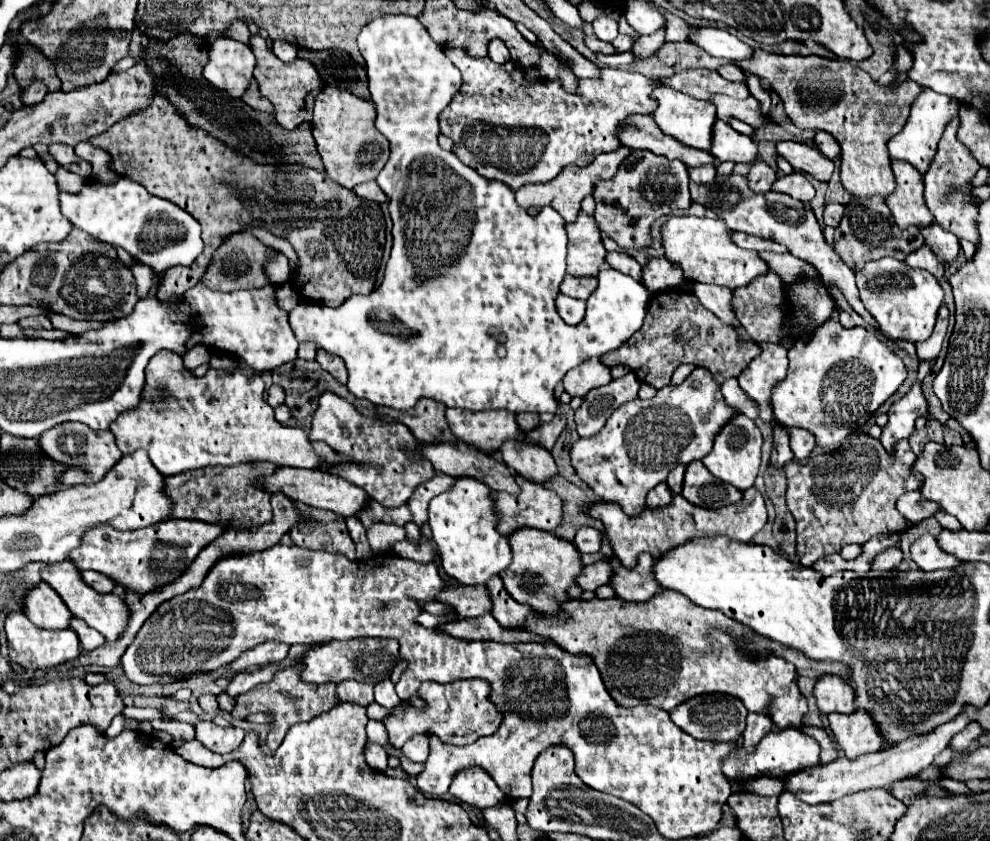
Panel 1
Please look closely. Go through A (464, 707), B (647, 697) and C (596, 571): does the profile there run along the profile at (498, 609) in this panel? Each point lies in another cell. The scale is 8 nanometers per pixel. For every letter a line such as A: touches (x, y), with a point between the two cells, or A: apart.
A: apart
B: touches (527, 616)
C: apart

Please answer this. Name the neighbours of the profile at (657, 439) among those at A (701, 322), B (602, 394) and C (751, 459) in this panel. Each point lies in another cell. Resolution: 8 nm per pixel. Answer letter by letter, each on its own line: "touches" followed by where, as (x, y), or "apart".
A: touches (710, 373)
B: touches (608, 417)
C: touches (716, 435)

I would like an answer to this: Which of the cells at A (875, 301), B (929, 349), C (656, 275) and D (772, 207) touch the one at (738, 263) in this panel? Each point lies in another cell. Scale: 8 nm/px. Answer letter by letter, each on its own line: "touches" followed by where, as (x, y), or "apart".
A: apart
B: apart
C: touches (676, 268)
D: touches (723, 224)

